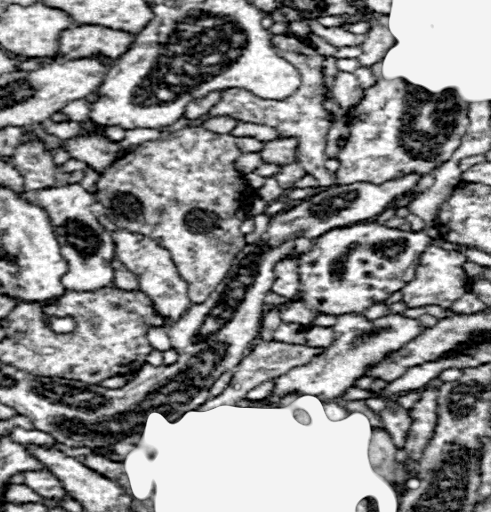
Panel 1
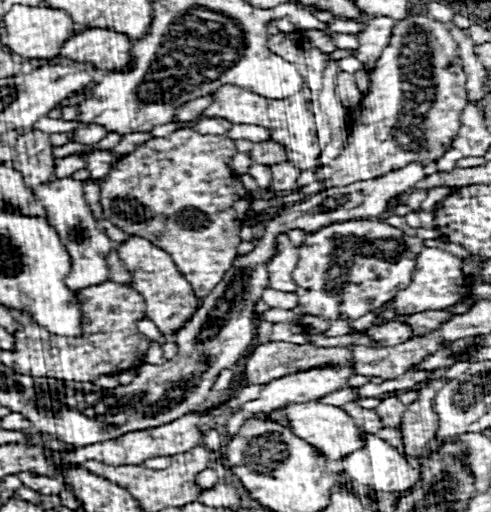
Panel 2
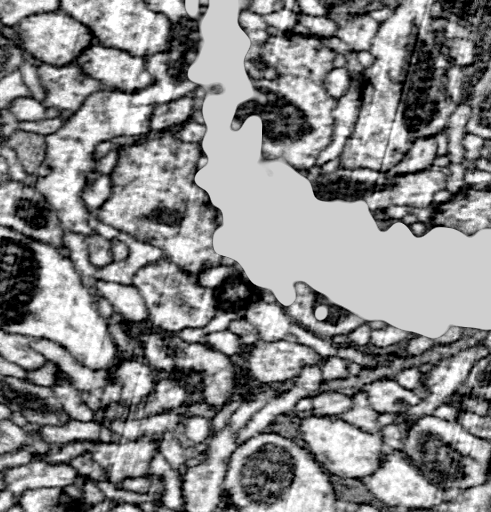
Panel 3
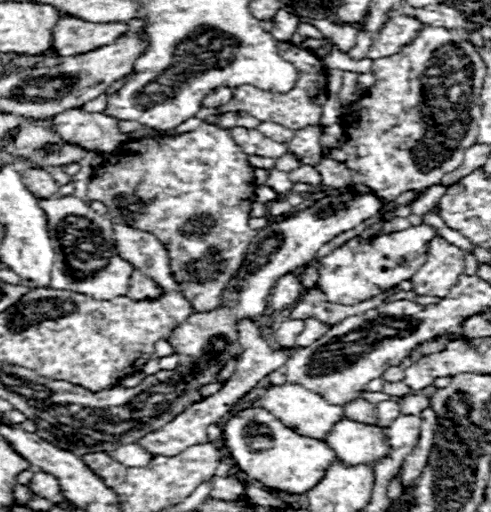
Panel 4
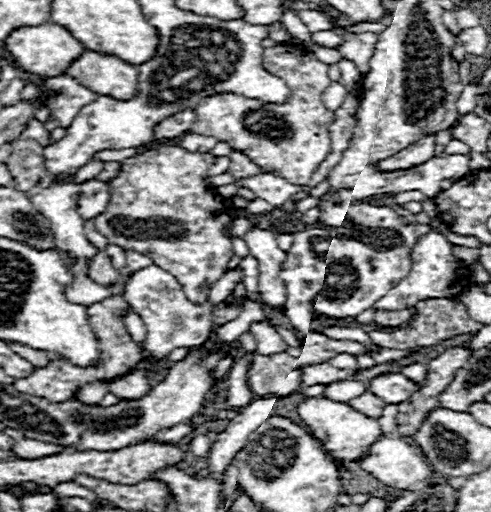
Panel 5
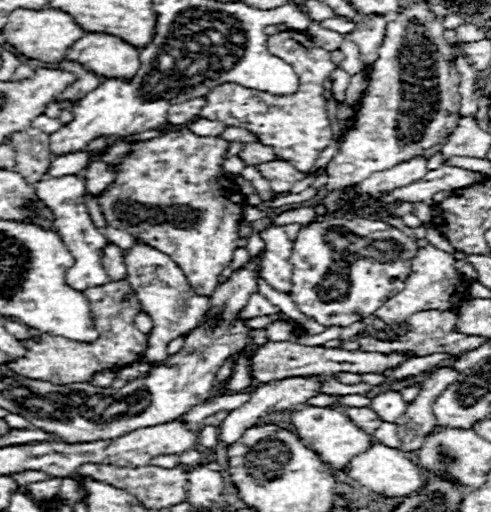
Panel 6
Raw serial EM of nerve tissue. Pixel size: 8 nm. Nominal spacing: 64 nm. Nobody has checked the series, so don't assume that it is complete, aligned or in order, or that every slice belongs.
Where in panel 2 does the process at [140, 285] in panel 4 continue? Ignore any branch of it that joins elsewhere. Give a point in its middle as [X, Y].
[118, 274]

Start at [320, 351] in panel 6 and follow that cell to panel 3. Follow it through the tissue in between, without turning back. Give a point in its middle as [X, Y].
[278, 361]

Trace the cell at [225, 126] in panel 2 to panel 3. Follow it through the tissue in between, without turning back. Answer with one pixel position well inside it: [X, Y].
[194, 132]

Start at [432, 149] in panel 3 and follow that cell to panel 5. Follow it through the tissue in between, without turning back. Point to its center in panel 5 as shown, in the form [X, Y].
[423, 150]

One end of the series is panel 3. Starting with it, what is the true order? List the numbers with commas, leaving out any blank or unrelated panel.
3, 5, 6, 2, 1, 4

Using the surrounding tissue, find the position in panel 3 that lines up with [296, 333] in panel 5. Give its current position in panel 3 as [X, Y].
[300, 320]

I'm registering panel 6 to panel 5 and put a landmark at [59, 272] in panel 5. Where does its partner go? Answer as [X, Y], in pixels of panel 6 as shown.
[63, 259]

